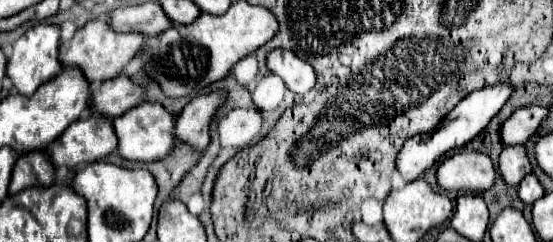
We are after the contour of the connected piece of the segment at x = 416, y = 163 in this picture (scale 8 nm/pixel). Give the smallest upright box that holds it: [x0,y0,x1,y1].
[396,84,512,182]

